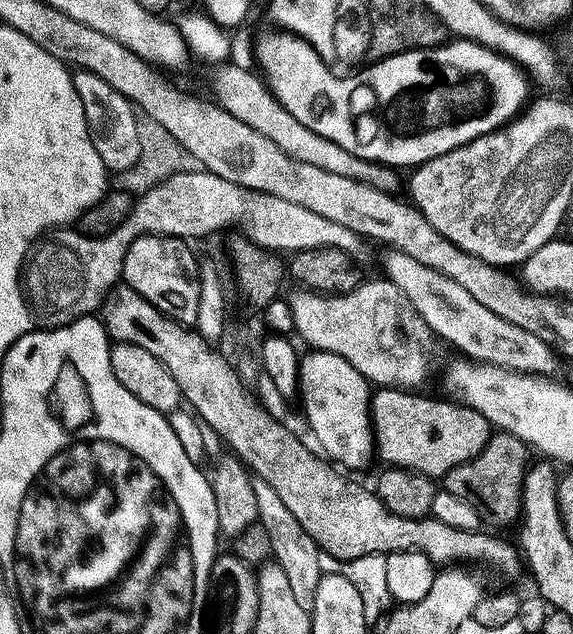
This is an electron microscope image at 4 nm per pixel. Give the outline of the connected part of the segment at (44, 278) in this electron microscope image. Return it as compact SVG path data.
M207 171L176 173L141 196L132 206L130 219L110 236L85 237L76 231L56 231L33 245L22 270L22 288L35 324L61 329L83 317L99 314L112 290L121 284L126 255L139 237L208 237L227 225L241 225L243 236L277 254L340 249L353 259L360 259L366 245L359 234L330 223L330 219L322 219L322 215L314 215L314 211L306 211L306 207L286 203L286 199L242 189Z

